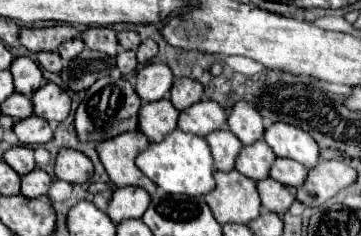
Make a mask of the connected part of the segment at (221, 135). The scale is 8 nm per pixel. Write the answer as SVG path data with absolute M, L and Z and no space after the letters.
M222 128L222 130L216 130L214 134L208 134L206 140L212 146L216 170L220 170L220 172L234 170L234 162L244 148L242 142L238 142L238 138L228 128Z

